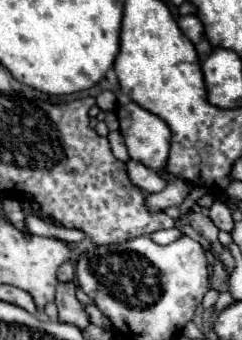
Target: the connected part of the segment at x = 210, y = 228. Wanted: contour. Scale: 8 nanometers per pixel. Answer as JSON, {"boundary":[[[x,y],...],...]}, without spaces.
{"boundary":[[[193,213],[193,215],[189,215],[187,221],[189,221],[191,227],[193,227],[195,231],[199,231],[207,241],[211,241],[211,243],[217,241],[219,229],[217,229],[217,225],[215,225],[209,217],[205,217],[203,213]]]}

